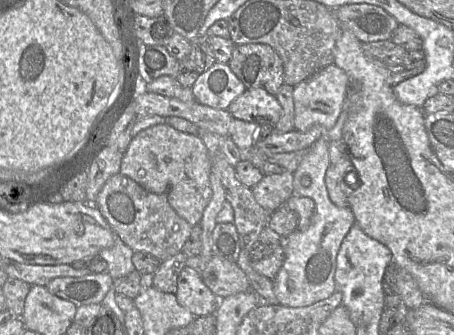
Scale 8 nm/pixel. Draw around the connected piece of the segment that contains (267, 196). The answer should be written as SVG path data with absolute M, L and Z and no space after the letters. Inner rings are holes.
M293 173L265 175L253 188L256 202L269 213L274 213L293 196Z

